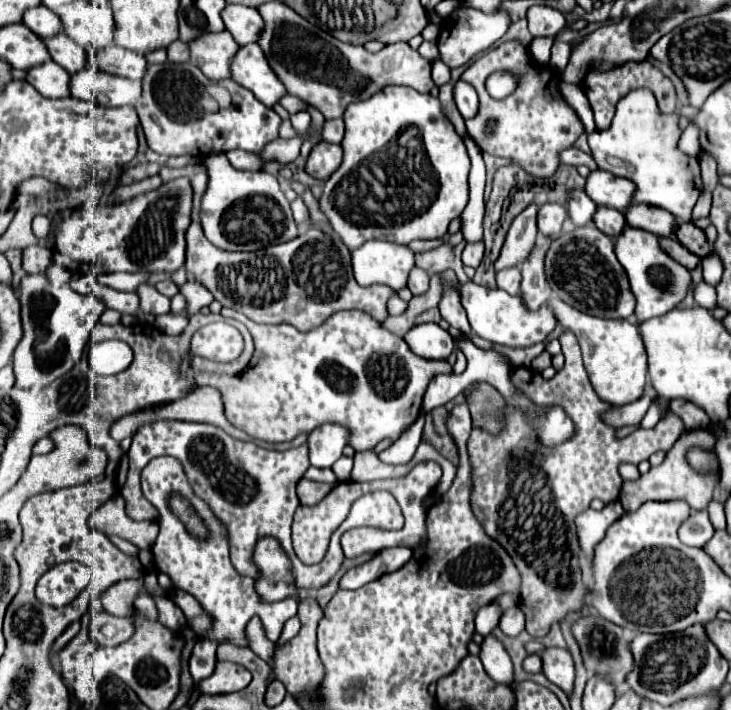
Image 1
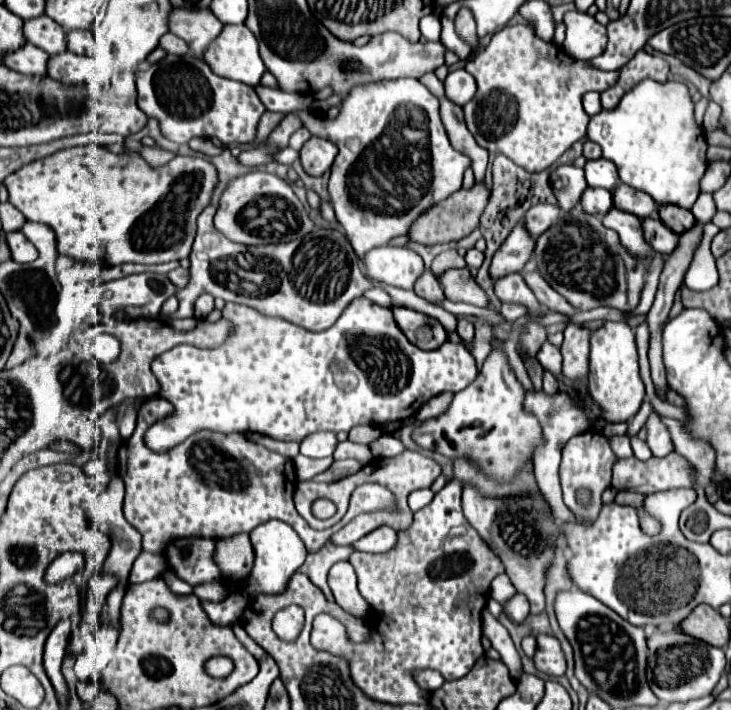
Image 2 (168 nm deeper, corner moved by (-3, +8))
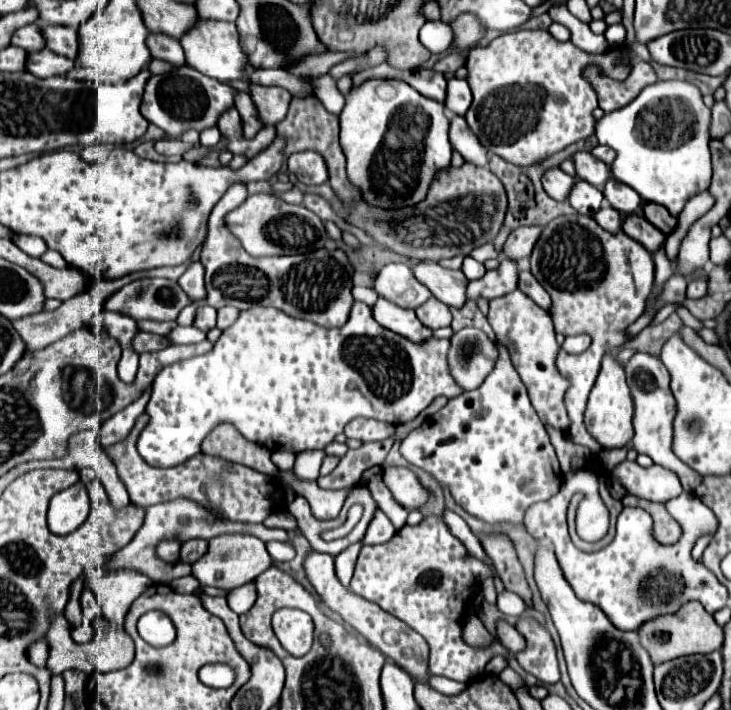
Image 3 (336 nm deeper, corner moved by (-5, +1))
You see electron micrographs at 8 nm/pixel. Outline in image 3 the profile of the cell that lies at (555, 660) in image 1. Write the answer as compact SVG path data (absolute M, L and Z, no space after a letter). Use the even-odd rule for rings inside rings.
M519 619L517 631L527 639L527 649L517 653L517 661L521 667L535 675L541 683L557 683L559 681L559 667L555 657L555 645L551 635L543 625L535 619Z

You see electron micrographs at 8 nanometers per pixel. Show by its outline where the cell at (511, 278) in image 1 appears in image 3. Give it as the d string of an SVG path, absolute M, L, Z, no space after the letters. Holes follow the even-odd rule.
M521 289L507 293L505 297L495 297L489 301L489 323L497 335L497 341L503 341L511 349L511 359L515 361L515 369L529 391L529 399L539 413L543 423L551 423L563 433L569 429L567 411L563 409L563 393L567 391L567 381L559 377L555 369L557 357L557 341L553 319L545 309L539 309L535 301L531 301Z

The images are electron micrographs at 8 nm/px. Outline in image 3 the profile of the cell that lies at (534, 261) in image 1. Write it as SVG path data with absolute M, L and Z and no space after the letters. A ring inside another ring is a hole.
M497 343L499 359L481 387L473 391L465 391L459 397L449 399L449 403L437 411L433 417L423 421L421 427L413 429L401 441L401 455L415 467L431 473L443 487L449 487L453 499L471 515L487 521L523 521L523 515L529 505L537 501L551 499L561 485L561 469L555 455L555 449L549 441L549 433L541 423L537 411L533 409L527 389L515 373L511 363L511 353L503 343Z

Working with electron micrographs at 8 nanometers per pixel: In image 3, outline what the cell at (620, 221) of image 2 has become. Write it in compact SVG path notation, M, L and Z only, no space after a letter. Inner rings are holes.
M603 203L603 209L595 215L595 221L609 233L621 233L623 231L623 215L615 209L611 209L609 203Z

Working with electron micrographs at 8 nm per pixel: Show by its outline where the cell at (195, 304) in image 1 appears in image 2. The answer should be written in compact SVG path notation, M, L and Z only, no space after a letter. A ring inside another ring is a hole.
M203 294L195 302L195 318L205 318L213 310L213 298L209 294Z

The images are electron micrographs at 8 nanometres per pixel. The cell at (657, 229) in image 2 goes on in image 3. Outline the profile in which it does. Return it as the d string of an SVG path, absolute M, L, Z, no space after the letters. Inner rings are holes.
M633 213L629 217L625 217L623 221L623 231L633 237L635 241L639 241L647 251L655 253L659 251L663 245L665 245L665 235L655 227L651 225L643 213Z

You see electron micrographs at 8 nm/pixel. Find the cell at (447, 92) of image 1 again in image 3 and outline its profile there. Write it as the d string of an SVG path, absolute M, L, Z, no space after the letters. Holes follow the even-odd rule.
M459 115L451 117L449 141L451 141L453 149L463 155L465 161L469 161L473 165L479 165L479 167L487 167L489 165L487 151L483 149L483 145L479 145L477 137L471 133L471 129L467 129L465 119L459 117Z

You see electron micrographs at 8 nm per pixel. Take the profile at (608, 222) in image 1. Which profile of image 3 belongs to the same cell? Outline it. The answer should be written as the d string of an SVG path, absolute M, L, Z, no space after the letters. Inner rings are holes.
M579 181L579 185L575 185L575 189L571 189L569 203L575 211L593 217L603 205L603 193L599 189L595 189L593 185L587 185L585 181Z

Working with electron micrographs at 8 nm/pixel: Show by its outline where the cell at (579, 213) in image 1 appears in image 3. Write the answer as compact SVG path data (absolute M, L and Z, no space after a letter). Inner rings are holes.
M559 167L549 169L549 171L543 175L543 189L547 191L549 197L553 197L553 199L557 199L557 201L567 201L573 185L575 185L575 177L567 175L567 173L561 171Z

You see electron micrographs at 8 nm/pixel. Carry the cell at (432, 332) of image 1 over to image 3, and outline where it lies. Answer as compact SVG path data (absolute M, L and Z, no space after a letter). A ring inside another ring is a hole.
M379 299L373 305L373 317L375 321L379 321L383 327L391 329L397 335L407 337L413 343L425 343L427 339L431 339L433 331L429 327L425 327L411 309L403 309L397 307L395 303L387 301L387 299Z

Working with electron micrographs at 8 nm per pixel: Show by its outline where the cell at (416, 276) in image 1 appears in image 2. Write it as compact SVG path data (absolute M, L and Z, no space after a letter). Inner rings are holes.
M425 270L425 274L417 280L415 294L421 296L421 298L425 298L427 302L439 304L439 306L445 300L445 294L441 290L441 284L437 282L437 278L433 278L433 272L429 272L429 270Z

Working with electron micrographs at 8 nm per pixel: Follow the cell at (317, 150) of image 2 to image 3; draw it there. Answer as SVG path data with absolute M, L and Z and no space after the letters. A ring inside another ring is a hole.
M301 151L289 157L289 171L305 185L321 185L327 183L327 163L319 157L317 151Z

